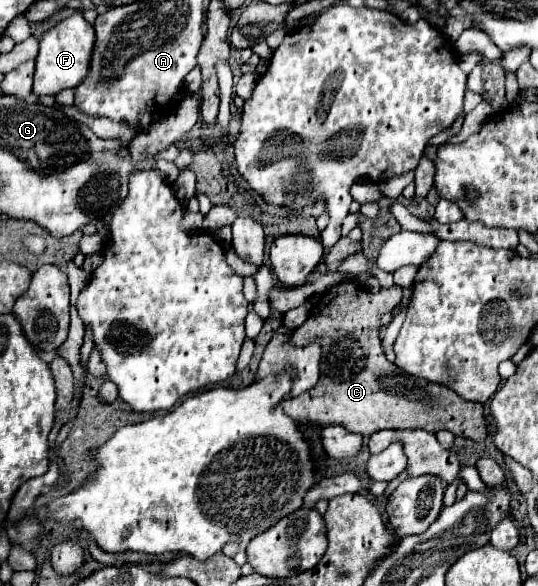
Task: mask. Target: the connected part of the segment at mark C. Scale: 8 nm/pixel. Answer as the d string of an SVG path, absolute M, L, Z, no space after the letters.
M392 286L388 290L380 290L378 292L378 300L374 294L366 294L360 288L330 288L324 296L322 302L312 310L310 318L294 330L292 342L304 344L304 342L314 342L316 338L322 340L322 364L320 364L320 380L318 384L308 390L304 396L296 396L296 398L288 398L280 404L280 408L294 418L296 422L316 422L320 426L328 426L328 424L340 424L346 426L350 432L360 434L360 436L370 436L378 430L384 428L406 428L406 430L428 430L432 434L436 434L438 430L448 430L454 436L462 436L462 438L470 438L476 442L482 442L488 434L488 426L486 426L486 418L484 418L484 408L482 404L474 404L474 402L466 402L462 400L456 392L452 392L446 386L440 384L432 384L420 378L414 378L406 372L402 372L400 368L394 368L392 362L386 360L384 352L382 352L382 344L380 344L380 316L388 310L394 310L402 300L402 288L400 286Z

